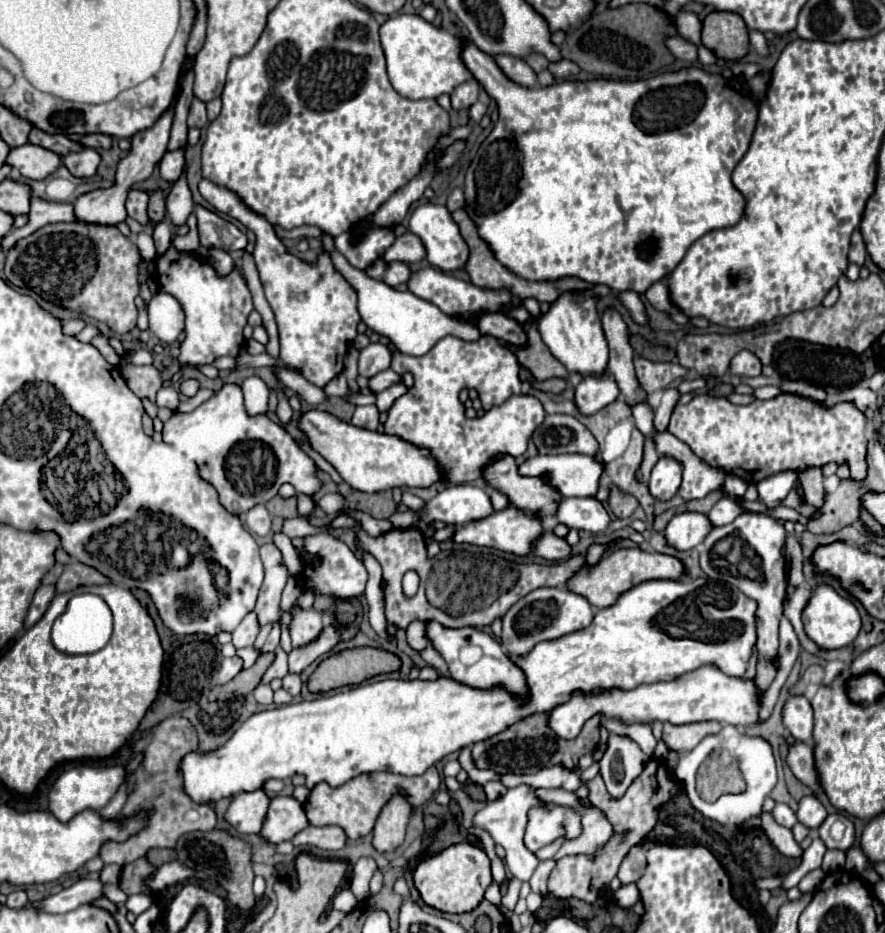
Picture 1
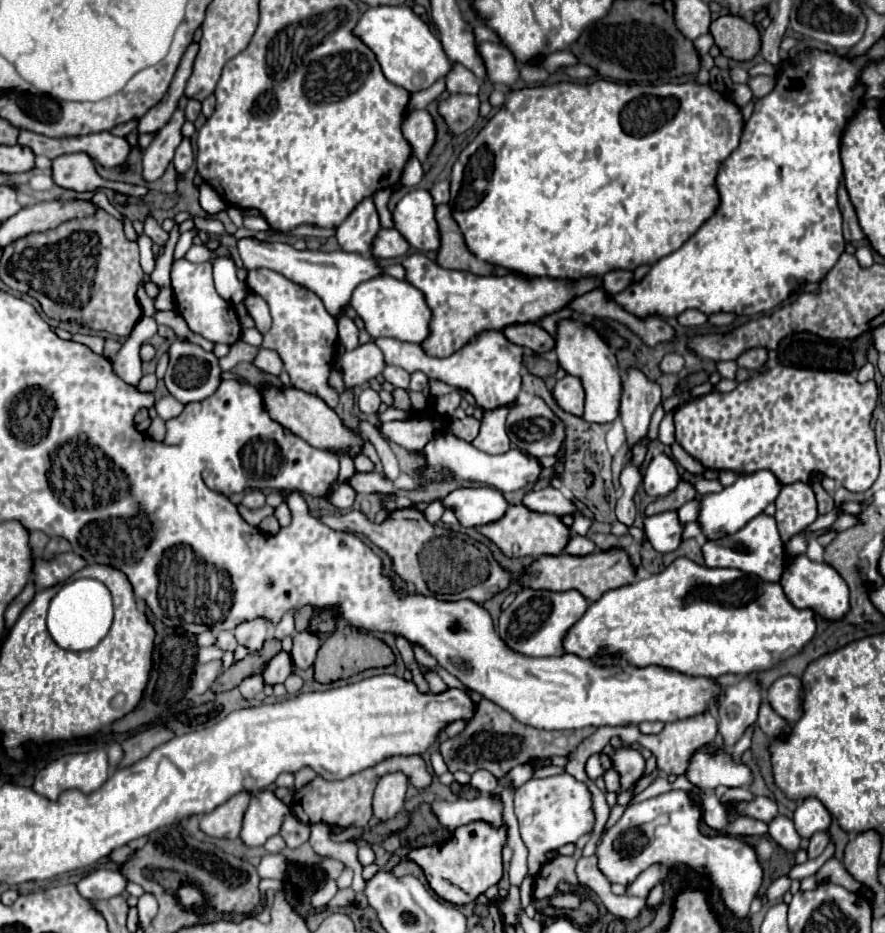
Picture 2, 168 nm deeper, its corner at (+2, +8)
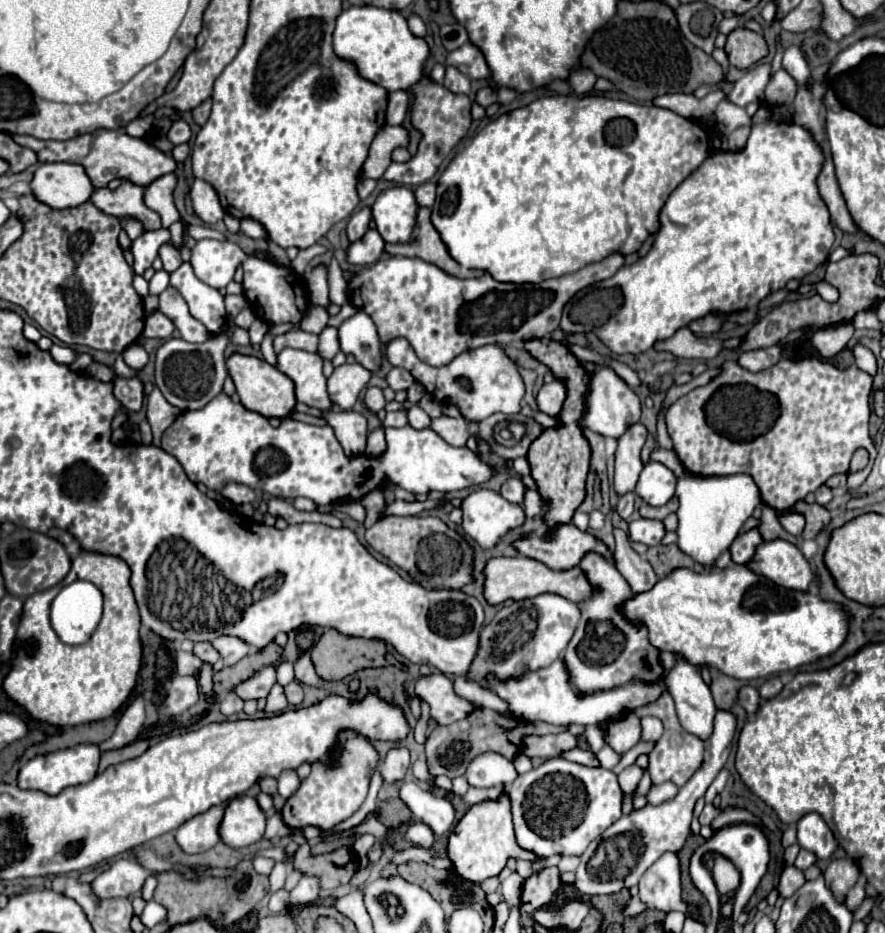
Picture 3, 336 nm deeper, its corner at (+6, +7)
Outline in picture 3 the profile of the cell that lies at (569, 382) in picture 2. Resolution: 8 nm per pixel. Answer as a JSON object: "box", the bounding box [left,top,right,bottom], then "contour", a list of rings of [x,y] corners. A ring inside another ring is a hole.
{"box":[537,380,565,416],"contour":[[[553,380],[551,384],[543,384],[537,394],[537,408],[549,416],[557,416],[565,402],[565,384],[561,380]]]}

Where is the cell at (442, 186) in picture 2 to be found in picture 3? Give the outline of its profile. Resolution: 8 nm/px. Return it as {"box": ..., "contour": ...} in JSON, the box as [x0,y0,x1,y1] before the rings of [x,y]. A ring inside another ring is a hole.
{"box":[415,182,435,206],"contour":[[[425,182],[415,188],[415,200],[419,206],[431,206],[435,200],[435,182]]]}

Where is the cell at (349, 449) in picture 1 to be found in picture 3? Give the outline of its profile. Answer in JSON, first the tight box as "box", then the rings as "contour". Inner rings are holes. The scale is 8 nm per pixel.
{"box":[227,352,295,418],"contour":[[[233,352],[227,358],[227,370],[229,370],[231,380],[235,382],[237,394],[245,408],[249,408],[265,418],[285,418],[287,414],[293,412],[293,406],[295,406],[293,382],[289,380],[289,376],[279,372],[275,366],[267,364],[263,358]]]}

